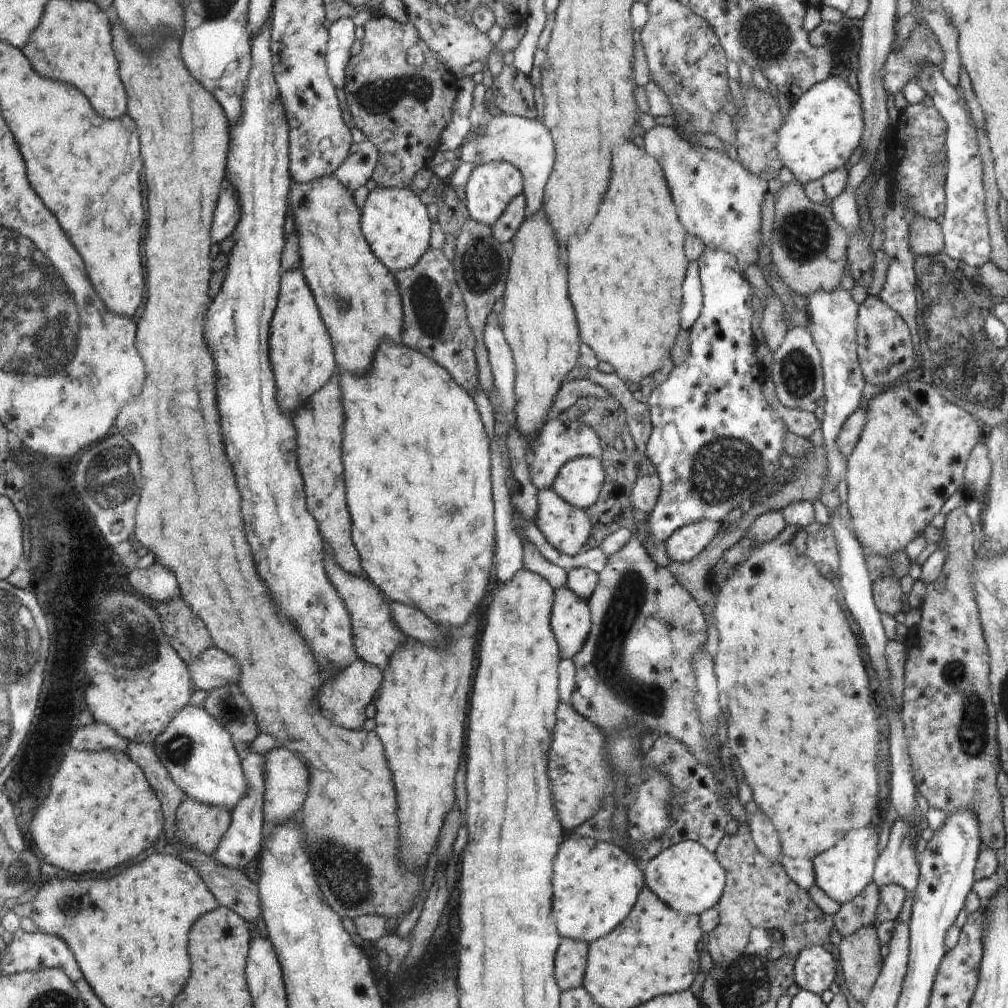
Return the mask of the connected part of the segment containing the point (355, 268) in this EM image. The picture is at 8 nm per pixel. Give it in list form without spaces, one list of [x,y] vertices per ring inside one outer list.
[[[334,176],[294,184],[290,208],[300,240],[302,274],[329,330],[337,369],[364,374],[374,362],[382,341],[401,343],[405,312],[396,275],[373,254],[361,228],[361,211],[356,207],[353,192]]]

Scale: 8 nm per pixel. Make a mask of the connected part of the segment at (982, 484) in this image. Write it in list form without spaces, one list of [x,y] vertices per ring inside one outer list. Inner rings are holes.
[[[979,443],[970,454],[968,474],[965,475],[966,488],[971,487],[973,497],[983,499],[988,494],[988,484],[992,478],[992,464],[988,458],[988,446]]]

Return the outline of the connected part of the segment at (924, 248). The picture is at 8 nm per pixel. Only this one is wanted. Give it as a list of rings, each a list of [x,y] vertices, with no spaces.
[[[914,218],[910,226],[910,247],[916,256],[934,256],[943,251],[943,233],[935,220]]]

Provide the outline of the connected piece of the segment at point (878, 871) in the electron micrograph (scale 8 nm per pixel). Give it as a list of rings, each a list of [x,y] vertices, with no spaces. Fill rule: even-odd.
[[[897,818],[890,832],[890,840],[882,854],[878,856],[877,868],[874,870],[873,882],[879,888],[886,884],[896,884],[902,886],[907,892],[914,892],[918,888],[918,880],[920,876],[917,848],[912,844],[910,836],[908,836],[908,822]]]

